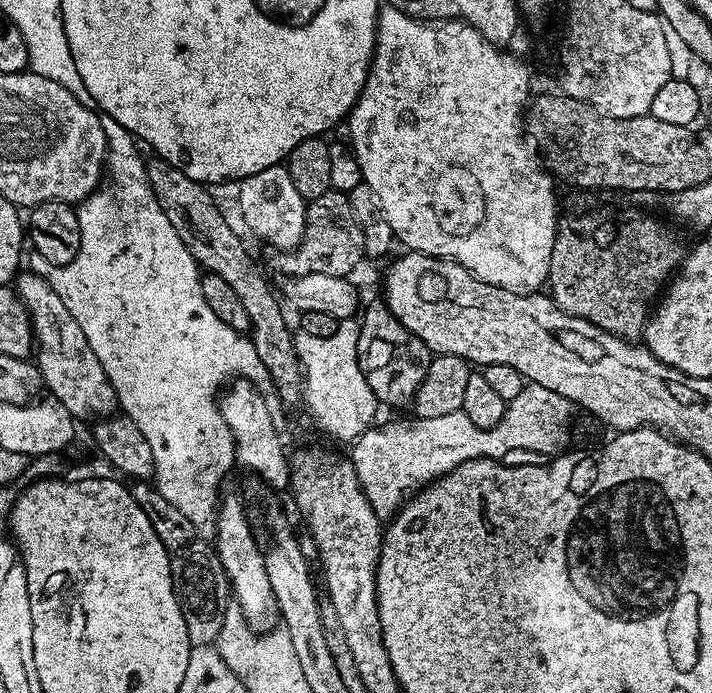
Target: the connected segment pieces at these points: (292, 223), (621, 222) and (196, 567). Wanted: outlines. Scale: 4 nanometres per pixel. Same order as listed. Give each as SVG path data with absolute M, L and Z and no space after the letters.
M283 163L258 170L258 174L250 174L239 181L238 188L243 227L246 226L254 235L261 236L266 243L273 244L273 249L276 250L291 250L300 245L304 238L306 201L298 194Z
M608 208L601 212L584 212L581 216L559 221L548 271L550 288L552 284L550 295L559 308L566 310L566 314L586 318L610 334L636 342L643 337L644 326L658 293L679 269L685 255L686 248L680 245L679 238L652 216L619 216Z
M136 482L130 491L134 502L142 506L142 514L150 518L150 526L154 526L154 534L162 538L162 546L166 546L166 554L170 558L170 574L172 589L180 603L182 618L186 618L186 630L193 646L207 648L215 645L218 632L222 629L223 619L230 607L230 585L224 573L222 562L216 558L215 547L208 544L200 529L196 528L175 506L170 506L166 498L162 498L159 490L148 482Z

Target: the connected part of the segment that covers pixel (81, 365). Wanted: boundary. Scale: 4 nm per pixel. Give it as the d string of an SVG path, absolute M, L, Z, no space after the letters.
M24 270L15 277L14 292L19 296L24 309L32 319L34 363L40 369L44 388L52 391L51 399L65 407L69 414L80 422L87 416L111 417L118 408L114 386L106 370L102 370L102 362L98 362L98 354L90 350L86 342L86 334L82 334L82 326L78 326L74 314L66 310L62 298L54 294L50 282L46 282L37 272Z

